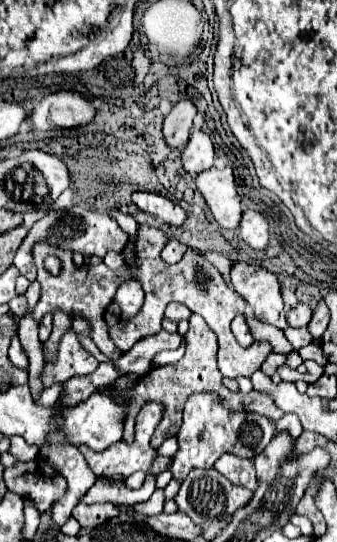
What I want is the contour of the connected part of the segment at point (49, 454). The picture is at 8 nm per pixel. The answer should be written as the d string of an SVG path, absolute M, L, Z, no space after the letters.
M47 440L47 444L41 448L41 456L47 458L67 480L65 496L55 500L55 506L51 506L53 522L63 526L65 520L71 518L71 510L79 504L81 496L85 496L85 492L95 484L97 476L87 466L83 454L63 440Z

